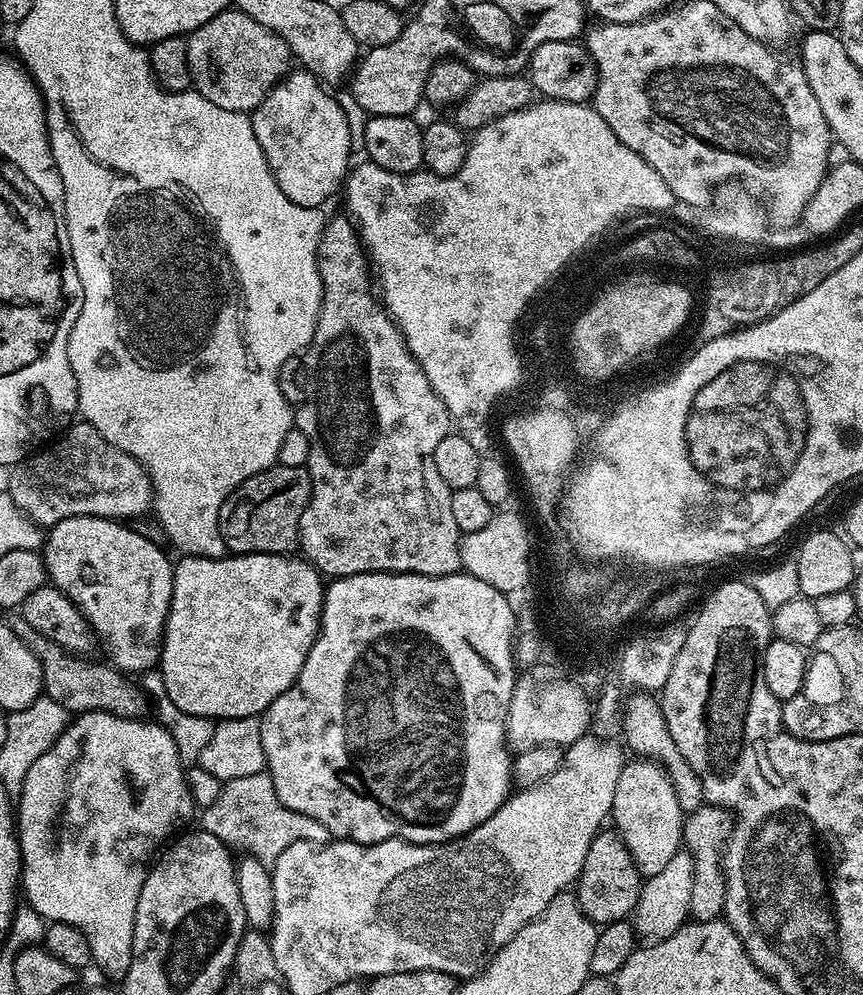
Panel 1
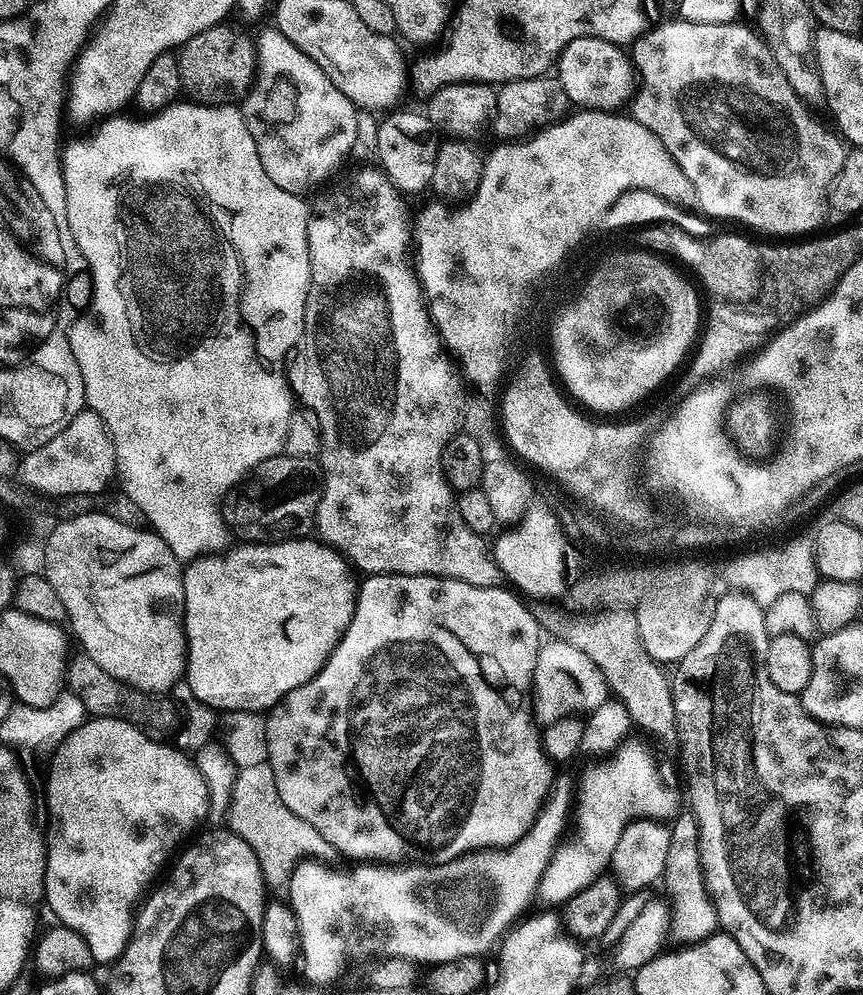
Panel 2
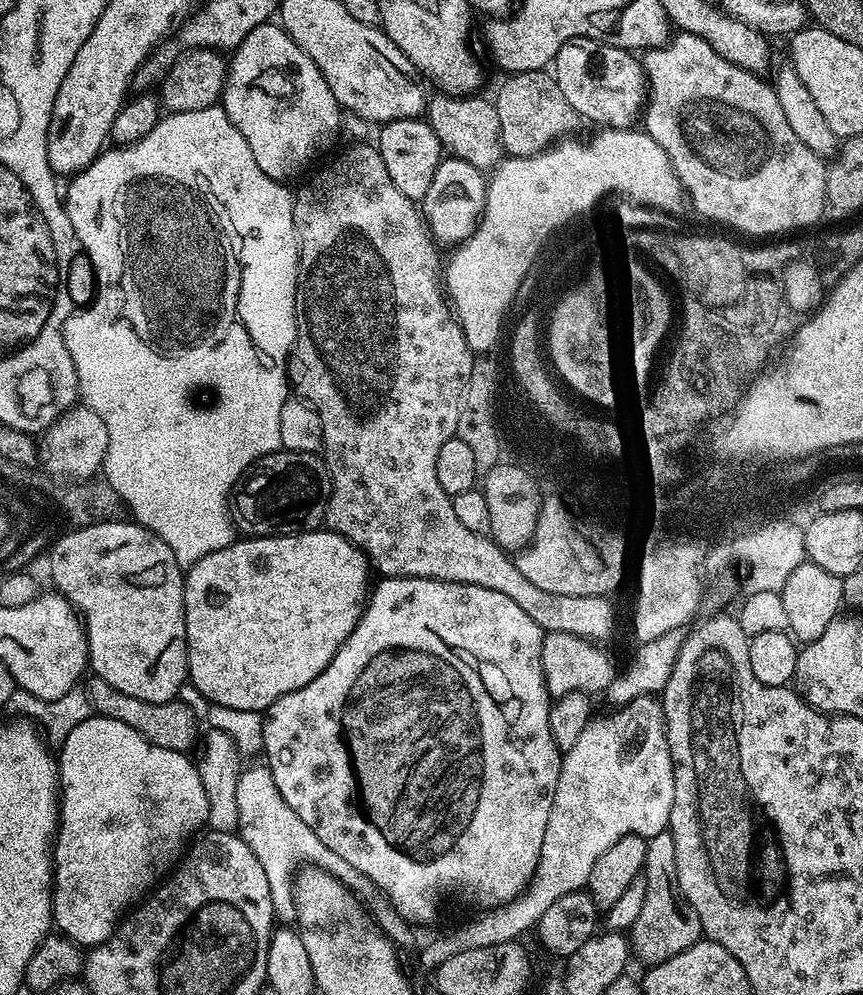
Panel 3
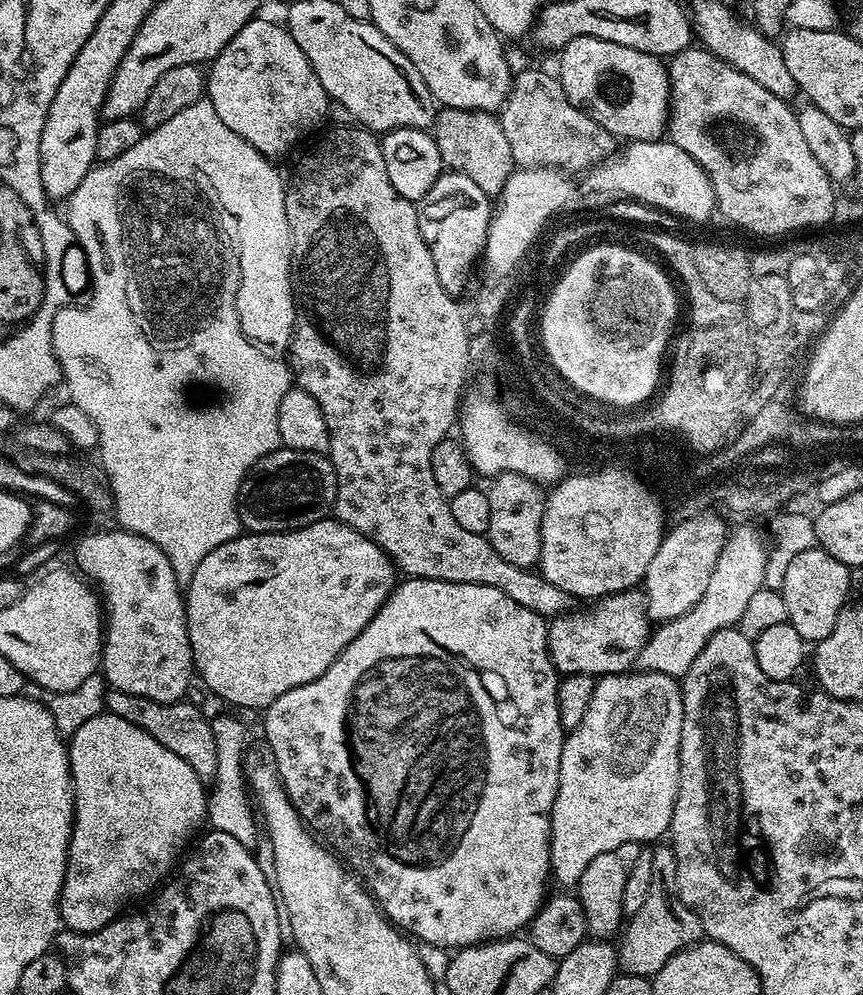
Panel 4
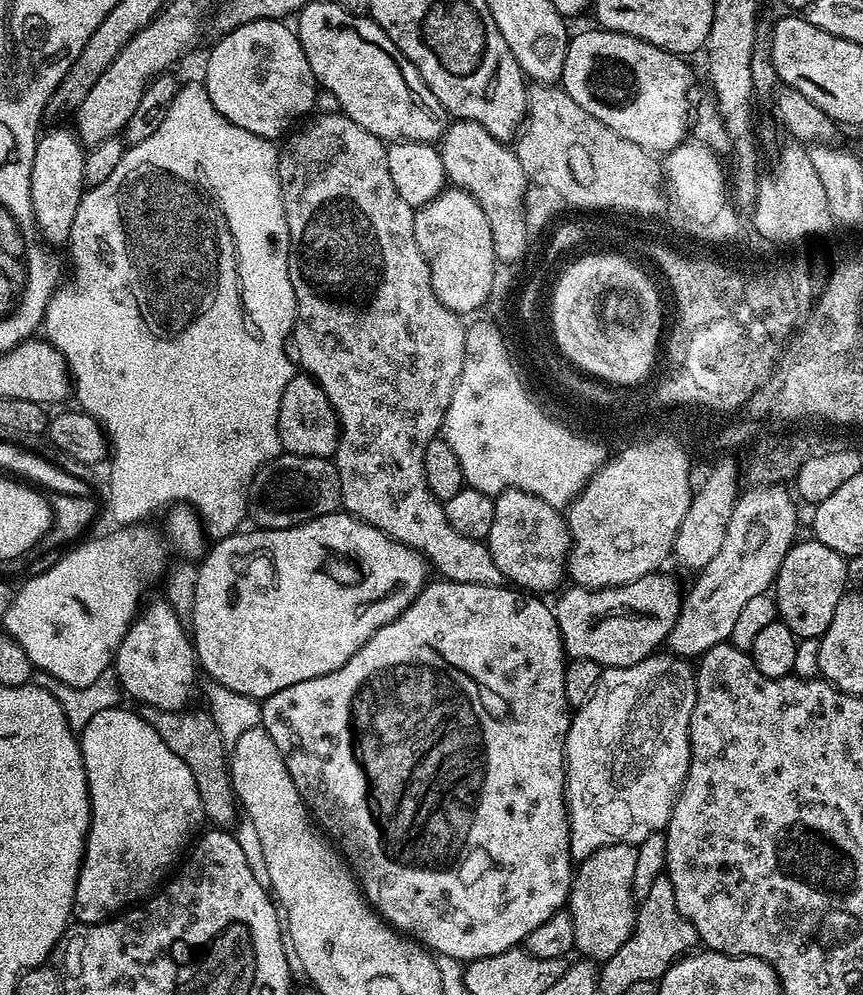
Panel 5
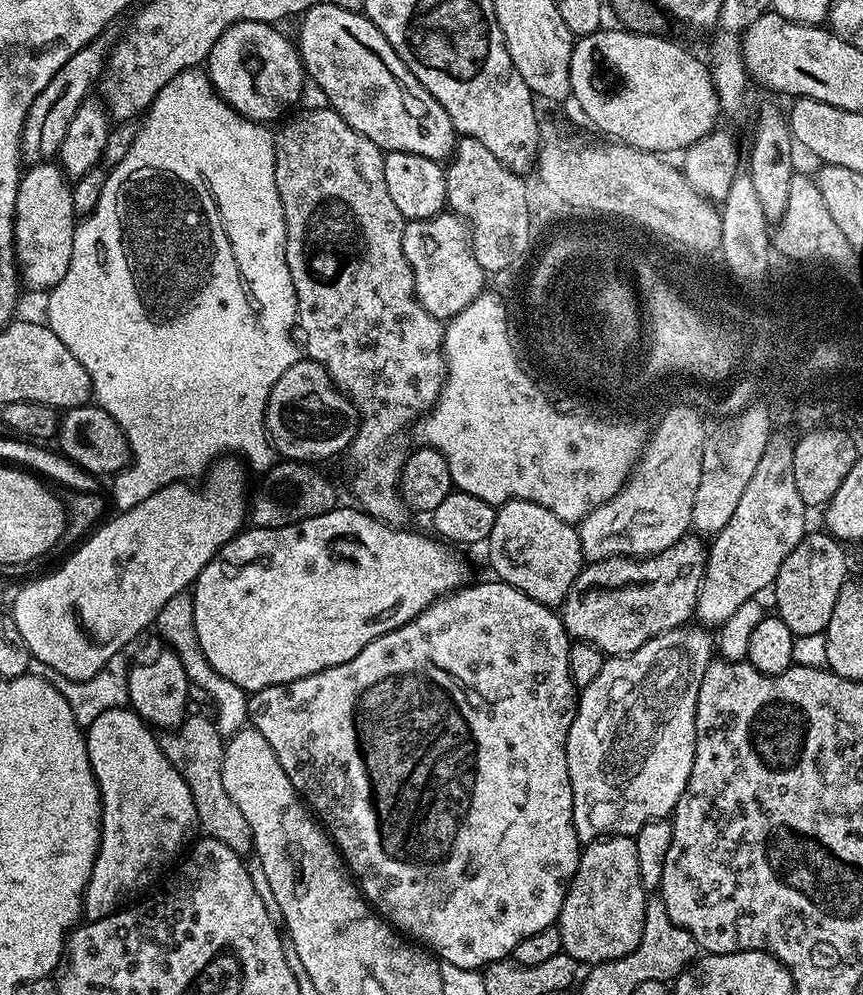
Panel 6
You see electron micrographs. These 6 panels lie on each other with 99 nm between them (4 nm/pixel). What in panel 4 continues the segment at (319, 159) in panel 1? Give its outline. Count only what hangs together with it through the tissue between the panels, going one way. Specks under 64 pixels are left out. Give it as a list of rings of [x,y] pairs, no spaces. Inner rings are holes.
[[[260,19],[248,20],[246,26],[242,26],[242,30],[238,30],[238,34],[234,34],[230,43],[211,61],[206,72],[206,96],[222,120],[250,146],[254,146],[254,150],[269,158],[277,158],[286,155],[304,133],[323,122],[330,97],[302,46],[288,33],[287,27],[283,23]]]

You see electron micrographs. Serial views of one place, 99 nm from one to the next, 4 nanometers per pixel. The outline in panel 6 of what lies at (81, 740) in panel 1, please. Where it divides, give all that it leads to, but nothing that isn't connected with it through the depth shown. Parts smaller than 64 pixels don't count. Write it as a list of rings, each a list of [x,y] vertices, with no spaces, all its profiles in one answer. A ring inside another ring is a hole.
[[[131,707],[98,714],[86,730],[86,739],[92,773],[100,787],[100,848],[84,891],[82,912],[88,920],[101,920],[131,901],[135,892],[151,889],[164,867],[185,851],[198,825],[190,786],[166,758],[157,733]]]

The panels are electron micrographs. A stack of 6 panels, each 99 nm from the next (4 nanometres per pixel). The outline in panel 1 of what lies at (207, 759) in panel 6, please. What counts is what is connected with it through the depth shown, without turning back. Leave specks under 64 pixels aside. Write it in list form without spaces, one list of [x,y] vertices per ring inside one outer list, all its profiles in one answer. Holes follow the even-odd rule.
[[[22,614],[13,616],[16,617],[11,617],[10,623],[14,634],[18,634],[21,642],[32,651],[34,658],[38,658],[40,663],[44,683],[43,695],[54,698],[54,702],[66,706],[72,714],[105,712],[131,720],[143,720],[149,715],[150,697],[135,679],[129,678],[111,663],[95,664],[92,658],[65,652],[64,648],[55,644],[49,636],[34,630]]]

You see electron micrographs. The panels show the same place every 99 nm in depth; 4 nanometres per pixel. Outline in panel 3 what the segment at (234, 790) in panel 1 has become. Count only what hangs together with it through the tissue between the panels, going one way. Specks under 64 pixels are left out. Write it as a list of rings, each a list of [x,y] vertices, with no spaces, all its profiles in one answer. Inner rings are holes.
[[[256,763],[260,764],[254,765],[253,768],[245,767],[238,778],[238,835],[246,842],[246,846],[250,846],[250,850],[254,850],[254,858],[258,858],[258,862],[262,862],[262,870],[266,870],[266,882],[270,882],[273,917],[280,922],[296,920],[294,877],[301,866],[320,868],[322,871],[330,873],[357,897],[365,898],[364,896],[377,895],[376,885],[370,878],[366,878],[366,874],[362,874],[362,870],[354,870],[354,866],[350,866],[350,862],[346,862],[346,858],[334,854],[334,850],[330,850],[330,846],[326,846],[326,842],[322,842],[318,838],[318,834],[314,834],[314,830],[310,830],[310,826],[306,826],[306,822],[302,822],[302,818],[298,818],[298,814],[294,814],[294,810],[290,810],[290,806],[286,806],[286,798],[282,798],[282,794],[278,794],[278,786],[274,786],[274,774],[268,769],[267,763]]]

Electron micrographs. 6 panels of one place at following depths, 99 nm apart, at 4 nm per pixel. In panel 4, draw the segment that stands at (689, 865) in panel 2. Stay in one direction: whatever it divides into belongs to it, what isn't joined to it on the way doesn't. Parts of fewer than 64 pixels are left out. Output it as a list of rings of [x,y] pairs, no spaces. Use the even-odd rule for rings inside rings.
[[[660,846],[652,848],[654,882],[650,886],[650,894],[646,894],[646,903],[642,910],[638,910],[638,914],[631,916],[623,925],[622,935],[619,937],[618,968],[621,973],[630,976],[655,977],[656,972],[662,970],[662,966],[666,966],[670,958],[674,958],[674,954],[697,943],[701,935],[699,920],[683,920],[676,913],[677,905],[668,904],[668,892],[670,896],[676,887],[676,859],[670,846],[658,847]]]

